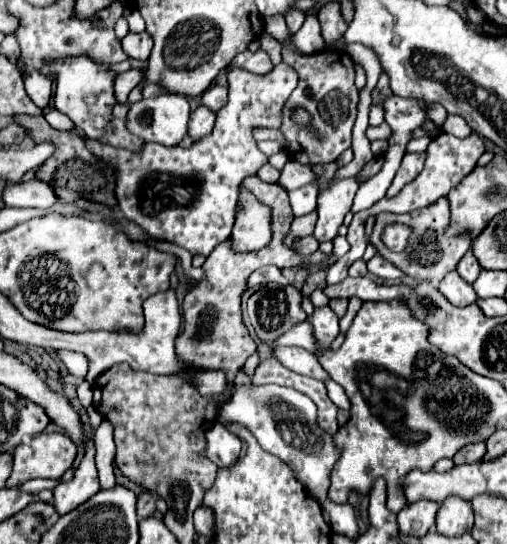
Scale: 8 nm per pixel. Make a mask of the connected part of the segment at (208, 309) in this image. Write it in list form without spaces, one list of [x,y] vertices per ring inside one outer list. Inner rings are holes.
[[[257,176],[245,178],[243,186],[249,188],[263,204],[267,204],[273,210],[273,240],[269,248],[257,250],[253,254],[235,254],[231,250],[229,240],[219,244],[205,260],[205,280],[197,282],[197,286],[185,296],[183,300],[183,334],[175,340],[175,350],[183,362],[187,362],[193,368],[203,370],[223,370],[231,382],[235,380],[237,370],[245,364],[245,360],[257,350],[255,342],[251,340],[243,320],[241,320],[241,294],[245,292],[245,282],[251,272],[255,272],[261,266],[275,264],[277,268],[299,268],[299,266],[311,266],[311,264],[325,264],[329,254],[323,254],[321,250],[313,252],[311,256],[301,256],[293,252],[289,246],[283,244],[285,232],[289,232],[289,226],[293,222],[293,212],[289,206],[287,192],[279,184],[265,184]]]

